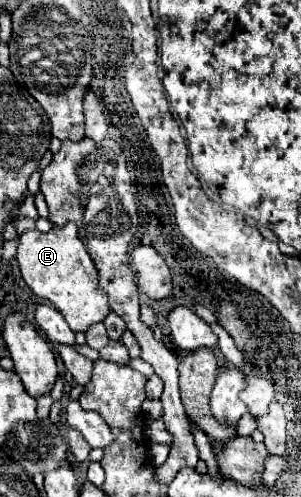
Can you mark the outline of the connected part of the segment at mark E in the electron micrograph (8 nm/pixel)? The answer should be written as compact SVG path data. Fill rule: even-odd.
M70 221L62 227L50 229L48 233L40 233L38 229L24 231L18 237L16 259L32 293L54 303L72 331L86 331L92 323L100 323L108 315L108 299L104 299L104 293L98 291L98 273L84 243L78 237L76 223Z

